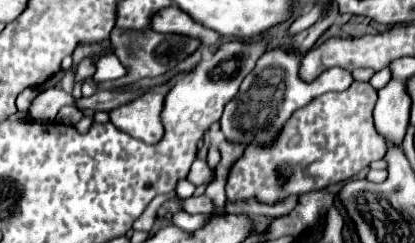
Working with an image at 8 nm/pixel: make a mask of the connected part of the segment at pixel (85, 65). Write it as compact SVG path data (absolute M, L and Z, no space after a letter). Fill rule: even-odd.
M89 58L81 60L79 68L77 68L77 74L75 74L75 84L83 84L85 80L93 78L93 74L95 74L95 62L89 60Z

